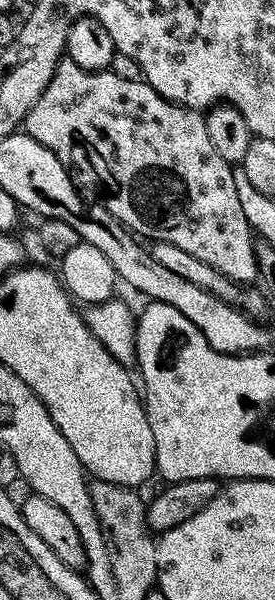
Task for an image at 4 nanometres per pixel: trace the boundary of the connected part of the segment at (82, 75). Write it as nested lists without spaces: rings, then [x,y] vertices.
[[[66,57],[60,59],[57,69],[45,89],[45,93],[41,93],[41,97],[35,102],[33,109],[29,109],[25,124],[26,133],[34,137],[45,149],[51,150],[60,159],[61,165],[68,171],[69,177],[76,185],[91,182],[95,186],[96,193],[99,194],[97,196],[98,202],[103,204],[105,209],[119,223],[122,223],[128,231],[142,237],[144,240],[147,238],[147,241],[177,245],[177,249],[185,249],[185,253],[193,253],[193,257],[197,257],[197,261],[205,261],[205,265],[209,265],[217,273],[229,277],[234,283],[240,285],[254,284],[251,282],[256,282],[257,279],[255,249],[249,241],[247,244],[247,235],[249,236],[251,226],[249,221],[245,221],[245,213],[241,209],[241,200],[237,197],[235,171],[232,164],[225,161],[225,157],[220,157],[217,154],[213,141],[209,141],[206,118],[200,112],[183,107],[180,103],[169,102],[165,97],[161,97],[161,93],[157,93],[157,89],[150,87],[142,78],[126,79],[125,76],[114,75],[113,72],[114,70],[111,69],[105,71],[82,71],[72,59]]]

